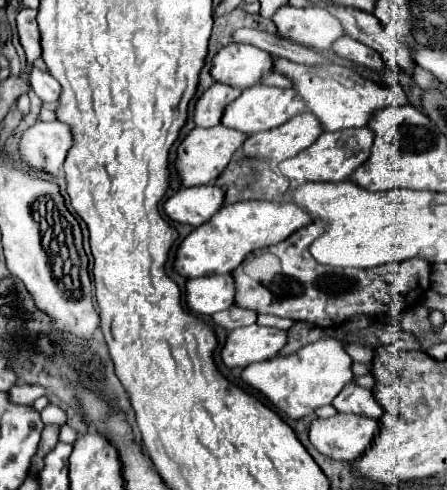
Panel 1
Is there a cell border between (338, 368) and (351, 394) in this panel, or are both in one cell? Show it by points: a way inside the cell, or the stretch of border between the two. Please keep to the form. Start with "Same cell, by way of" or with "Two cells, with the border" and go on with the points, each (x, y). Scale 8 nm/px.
Two cells, with the border (332, 404), (332, 401), (338, 396), (338, 393), (340, 393), (340, 391), (342, 391), (342, 389), (346, 386), (346, 383), (353, 380)

